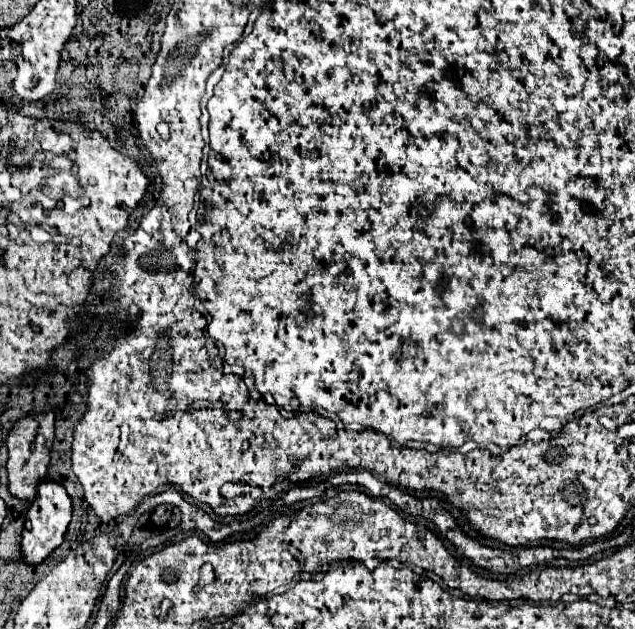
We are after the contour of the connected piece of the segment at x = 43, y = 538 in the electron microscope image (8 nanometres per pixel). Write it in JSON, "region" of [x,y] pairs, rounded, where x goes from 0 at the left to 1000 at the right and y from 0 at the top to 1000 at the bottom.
{"region":[[[80,760],[68,763],[58,776],[55,795],[46,801],[43,827],[39,827],[39,839],[36,839],[36,887],[39,887],[39,893],[46,893],[46,897],[68,893],[83,878],[83,871],[90,871],[99,862],[109,830],[112,830],[112,792],[109,792],[106,779],[99,776],[99,769],[93,769]]]}

